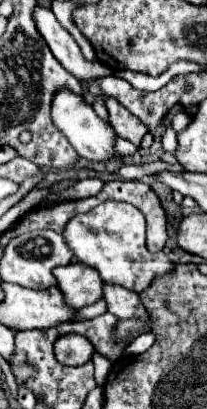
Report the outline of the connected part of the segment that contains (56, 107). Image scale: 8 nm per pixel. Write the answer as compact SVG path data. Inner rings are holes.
M62 89L54 95L52 101L52 119L54 125L64 133L64 137L70 141L70 145L76 149L76 153L88 161L98 161L98 163L106 163L110 159L116 159L116 149L114 149L114 133L112 127L102 121L94 109L82 101L82 97L74 95L68 89Z

